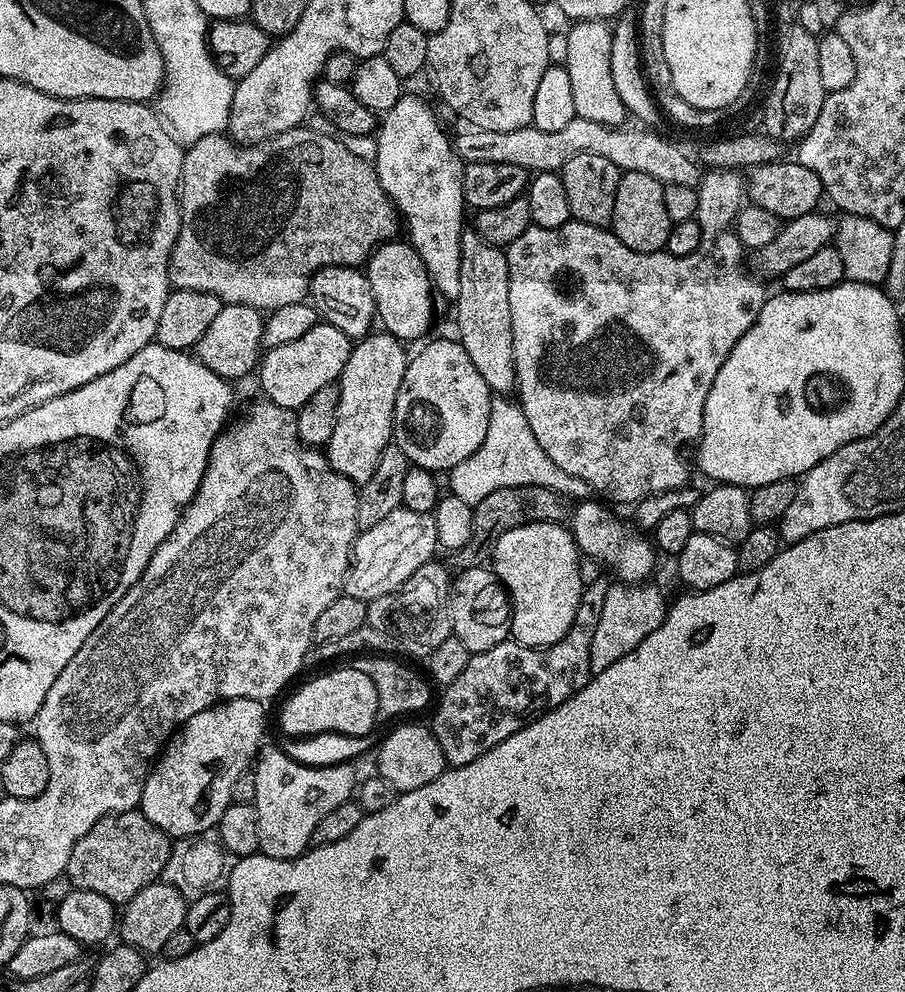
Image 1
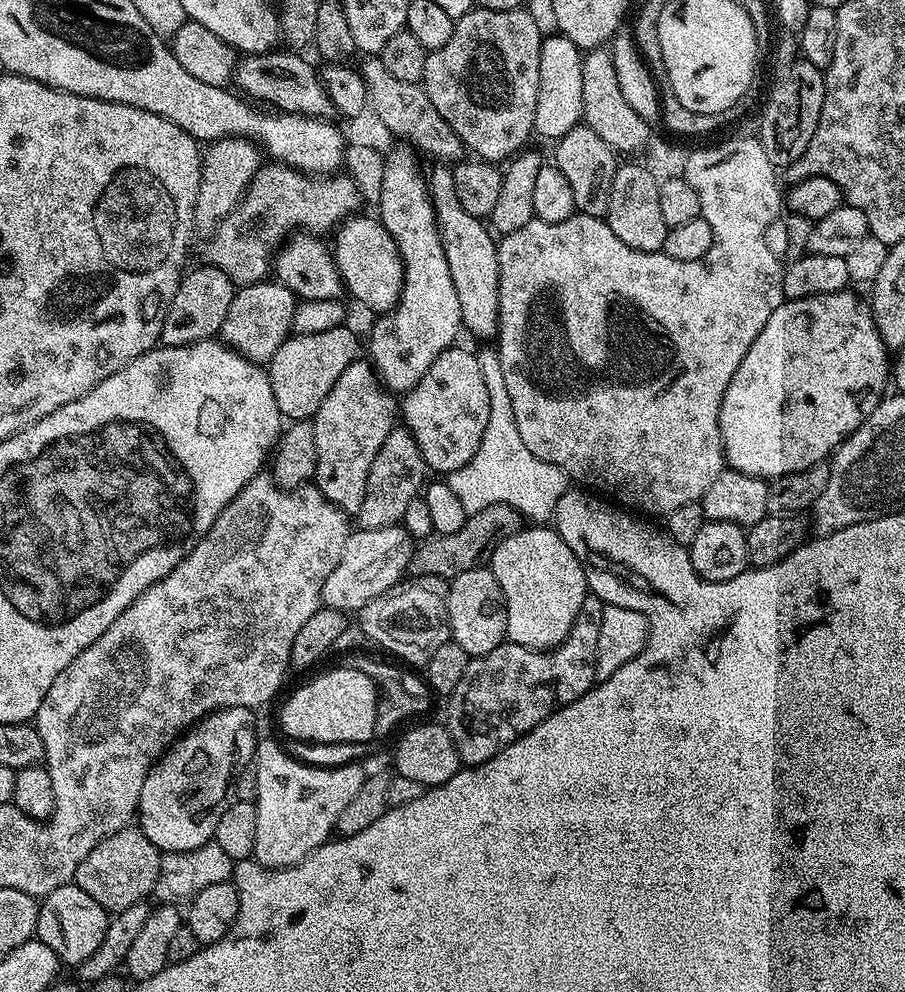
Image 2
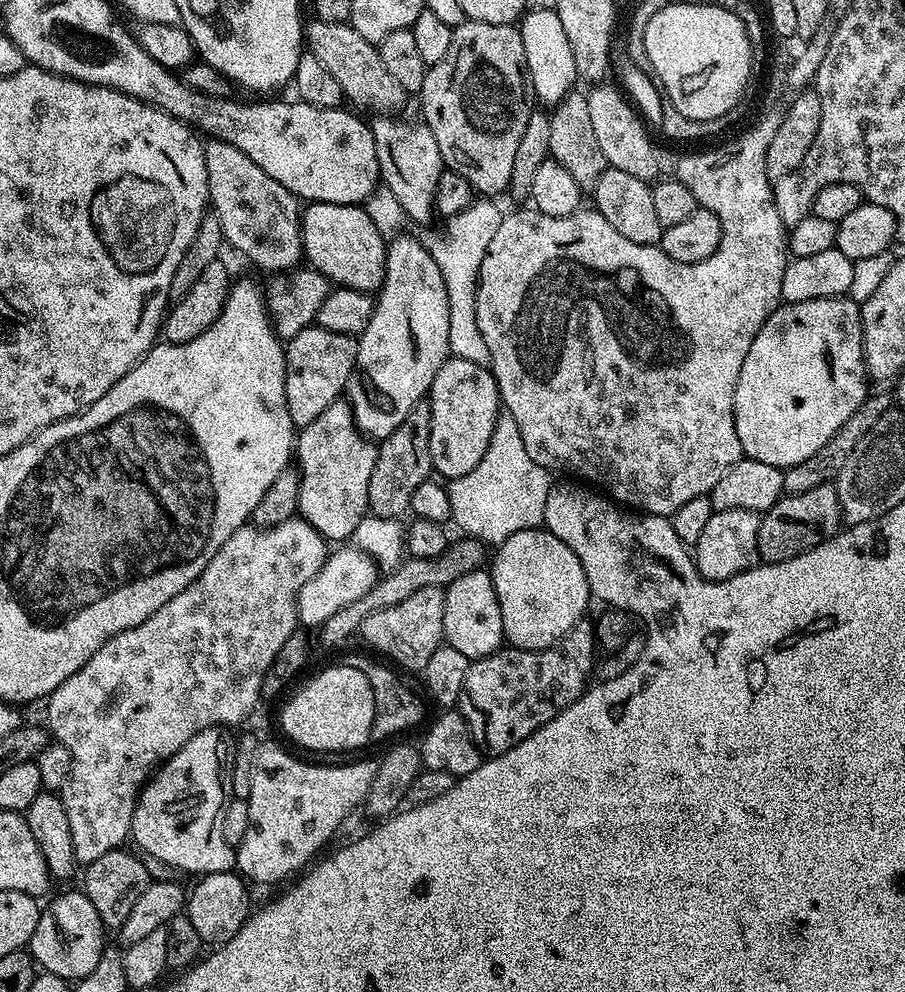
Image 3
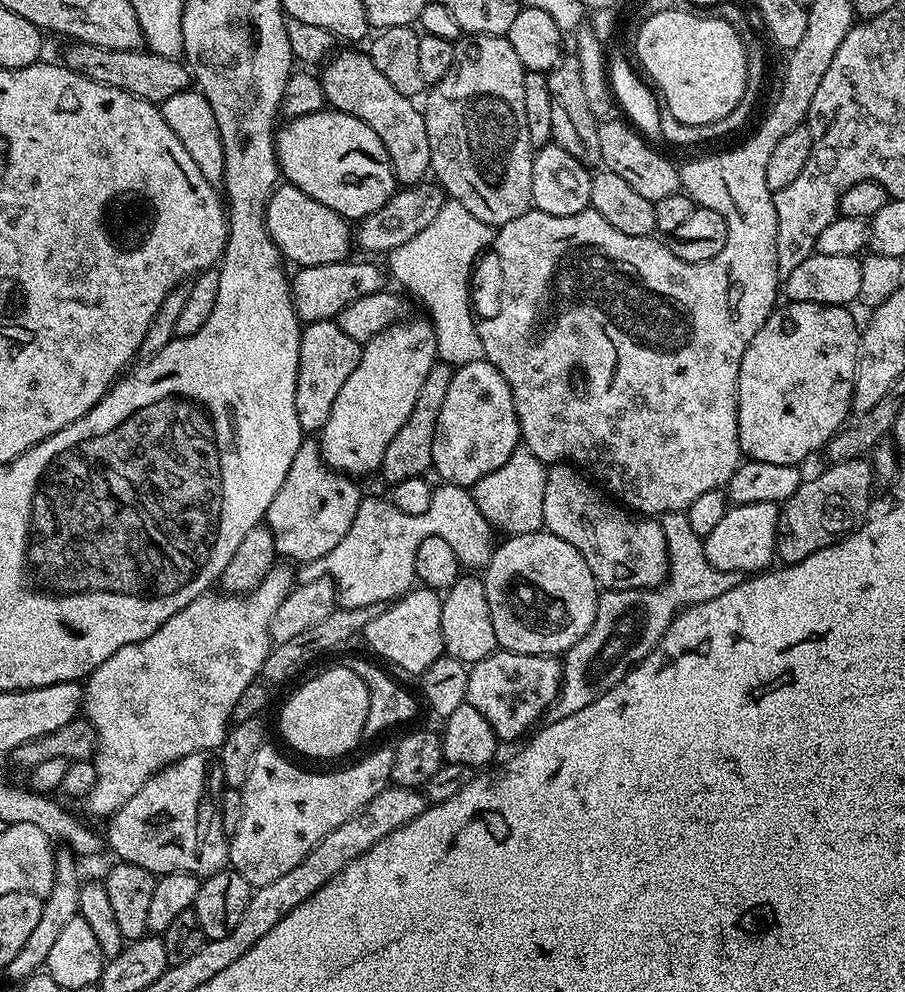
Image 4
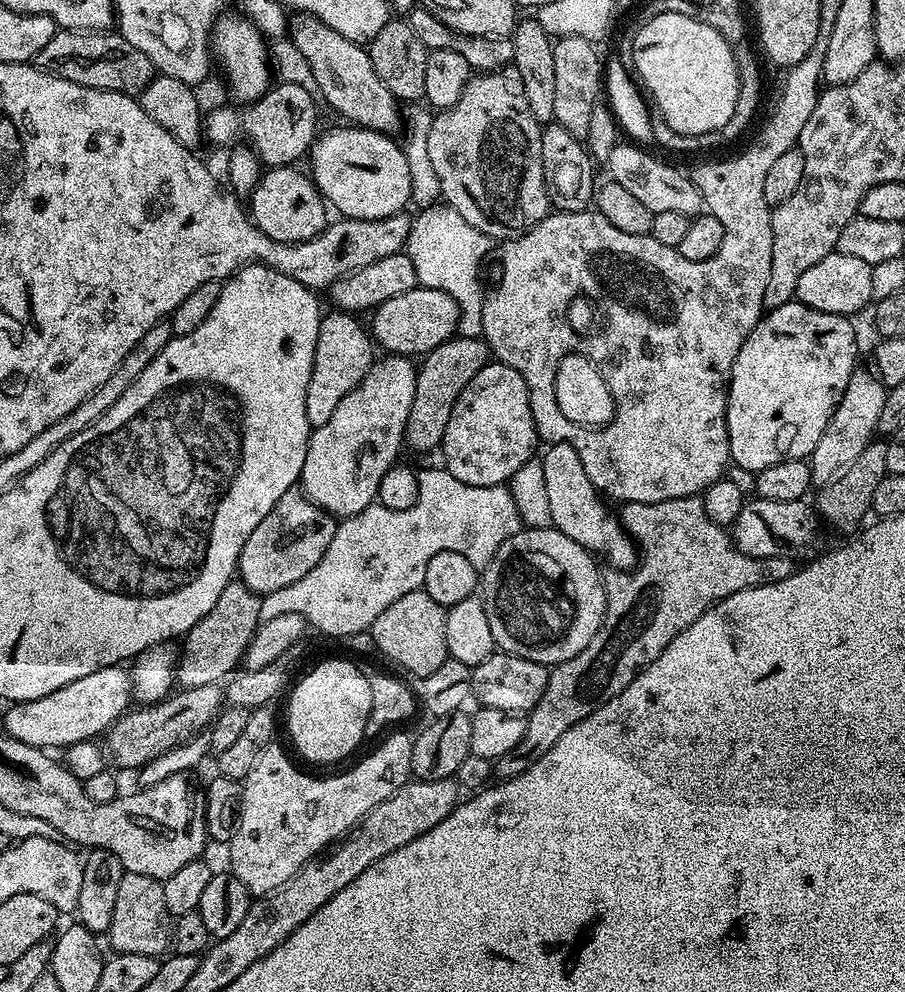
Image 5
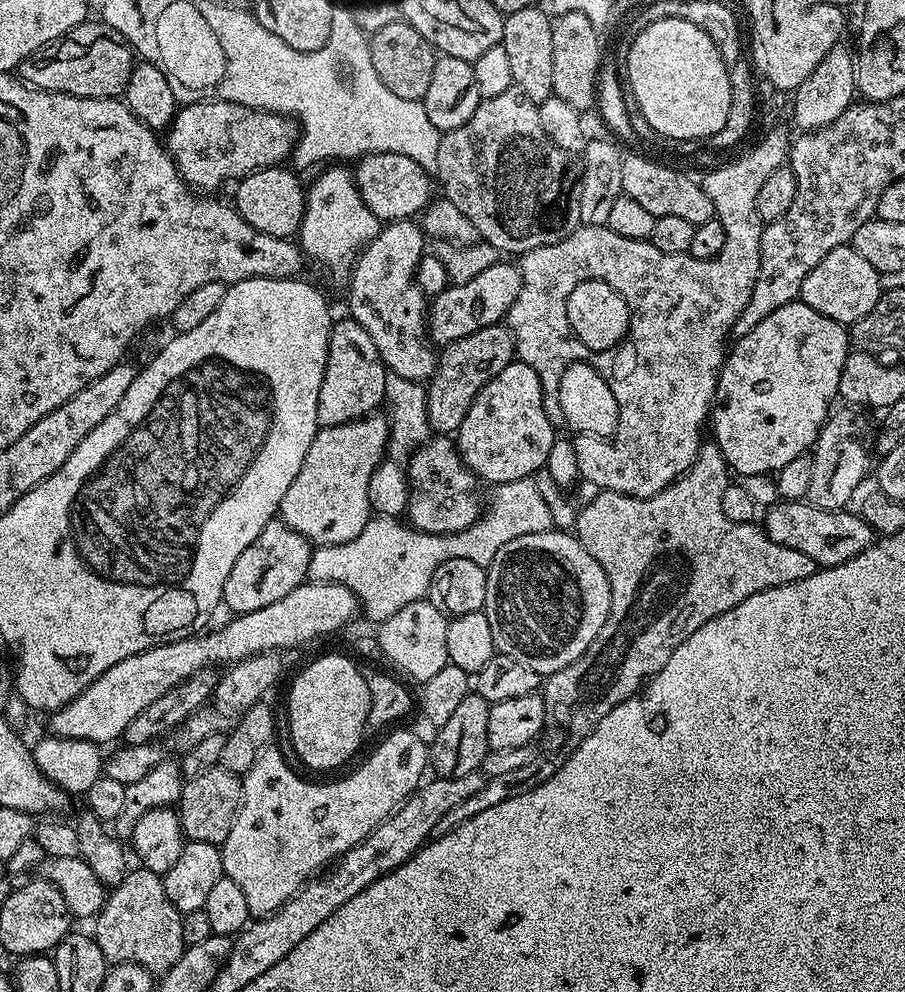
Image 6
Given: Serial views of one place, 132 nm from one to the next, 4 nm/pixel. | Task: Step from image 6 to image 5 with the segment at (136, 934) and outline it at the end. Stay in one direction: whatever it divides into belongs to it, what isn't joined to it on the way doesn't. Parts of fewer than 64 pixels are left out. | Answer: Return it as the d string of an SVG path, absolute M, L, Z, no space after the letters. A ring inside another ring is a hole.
M125 872L122 882L118 882L114 918L110 918L110 926L106 933L106 939L112 943L111 951L116 954L146 954L157 958L163 957L172 943L173 923L174 918L166 910L163 883L146 874Z

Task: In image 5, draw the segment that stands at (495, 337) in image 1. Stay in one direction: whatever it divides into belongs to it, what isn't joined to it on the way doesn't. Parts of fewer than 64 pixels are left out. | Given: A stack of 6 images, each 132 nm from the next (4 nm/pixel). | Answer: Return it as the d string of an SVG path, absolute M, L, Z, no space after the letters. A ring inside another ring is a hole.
M298 12L291 17L290 39L298 54L302 54L310 66L312 84L319 99L323 103L325 100L338 115L345 116L349 125L385 134L396 134L402 128L401 105L394 94L382 86L378 74L374 74L374 66L365 45L350 42L350 38L342 38L338 30L330 30L330 26L309 12Z

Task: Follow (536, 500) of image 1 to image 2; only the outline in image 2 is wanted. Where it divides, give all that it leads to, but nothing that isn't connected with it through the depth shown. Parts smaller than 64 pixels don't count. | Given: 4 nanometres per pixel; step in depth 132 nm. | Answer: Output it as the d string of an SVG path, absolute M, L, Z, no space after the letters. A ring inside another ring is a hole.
M495 504L486 506L486 510L478 510L469 515L466 526L455 534L436 536L421 543L413 551L412 561L408 564L408 576L437 576L451 581L458 574L466 574L466 570L481 567L491 557L493 550L510 534L520 531L522 517L510 506Z

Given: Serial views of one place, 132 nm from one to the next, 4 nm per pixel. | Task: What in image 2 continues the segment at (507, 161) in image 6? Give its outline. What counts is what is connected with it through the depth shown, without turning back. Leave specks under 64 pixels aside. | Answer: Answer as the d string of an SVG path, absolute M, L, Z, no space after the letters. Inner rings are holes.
M476 6L456 20L454 34L442 50L429 52L424 93L473 157L485 162L507 161L533 135L541 41L537 23L523 7L490 10Z

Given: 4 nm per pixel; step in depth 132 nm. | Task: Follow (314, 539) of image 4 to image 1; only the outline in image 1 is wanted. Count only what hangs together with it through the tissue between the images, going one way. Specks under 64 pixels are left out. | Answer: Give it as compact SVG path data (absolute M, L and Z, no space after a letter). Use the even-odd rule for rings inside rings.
M383 330L373 331L353 343L350 358L346 358L346 366L340 375L340 401L326 455L328 464L357 486L370 482L378 467L378 458L382 458L382 450L393 443L394 406L410 359L410 352L404 348L407 347L397 336Z

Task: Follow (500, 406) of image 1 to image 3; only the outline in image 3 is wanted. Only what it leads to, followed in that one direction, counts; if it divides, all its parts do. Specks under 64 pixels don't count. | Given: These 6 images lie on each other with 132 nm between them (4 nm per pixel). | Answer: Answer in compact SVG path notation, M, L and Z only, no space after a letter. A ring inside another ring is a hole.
M476 198L462 214L447 217L441 232L432 232L423 237L429 254L442 270L442 278L446 282L446 294L450 306L450 342L448 350L452 356L469 360L485 366L490 362L490 350L486 350L486 341L482 339L482 330L478 330L478 314L476 313L476 286L480 282L480 267L486 254L486 246L490 246L498 226L502 226L506 215L505 209L496 205L492 198ZM501 414L496 419L490 446L486 446L486 454L482 454L482 462L478 462L478 466L474 466L470 474L462 474L456 480L447 481L452 511L451 523L457 524L464 531L461 533L465 537L478 540L485 546L499 546L506 542L506 538L510 538L510 534L518 534L518 530L530 530L543 525L546 498L553 483L549 469L538 466L538 462L534 462L534 458L526 454L526 445L522 443L522 434L518 434L518 425L514 423L514 418Z

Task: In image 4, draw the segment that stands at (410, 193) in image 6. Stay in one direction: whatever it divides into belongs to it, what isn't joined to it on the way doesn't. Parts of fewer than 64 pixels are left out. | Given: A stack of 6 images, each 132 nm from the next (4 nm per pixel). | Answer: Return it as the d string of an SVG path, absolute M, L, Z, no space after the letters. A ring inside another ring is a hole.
M325 110L299 116L281 123L275 137L281 177L349 222L374 214L398 190L390 154L382 138L349 112Z

